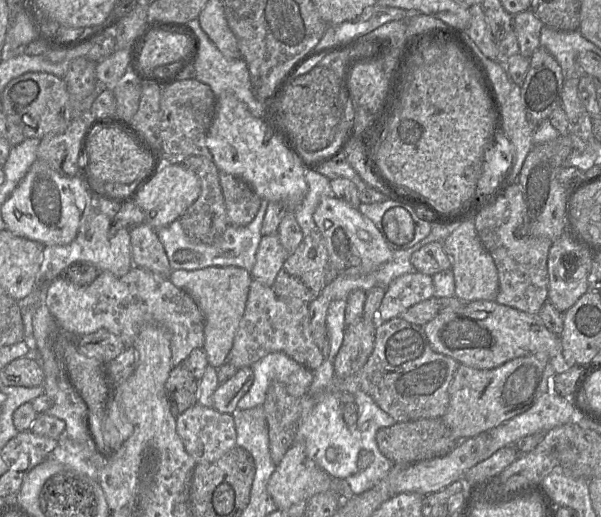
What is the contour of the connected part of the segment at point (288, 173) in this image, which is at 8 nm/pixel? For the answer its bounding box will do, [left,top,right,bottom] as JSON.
[205,94,308,211]

